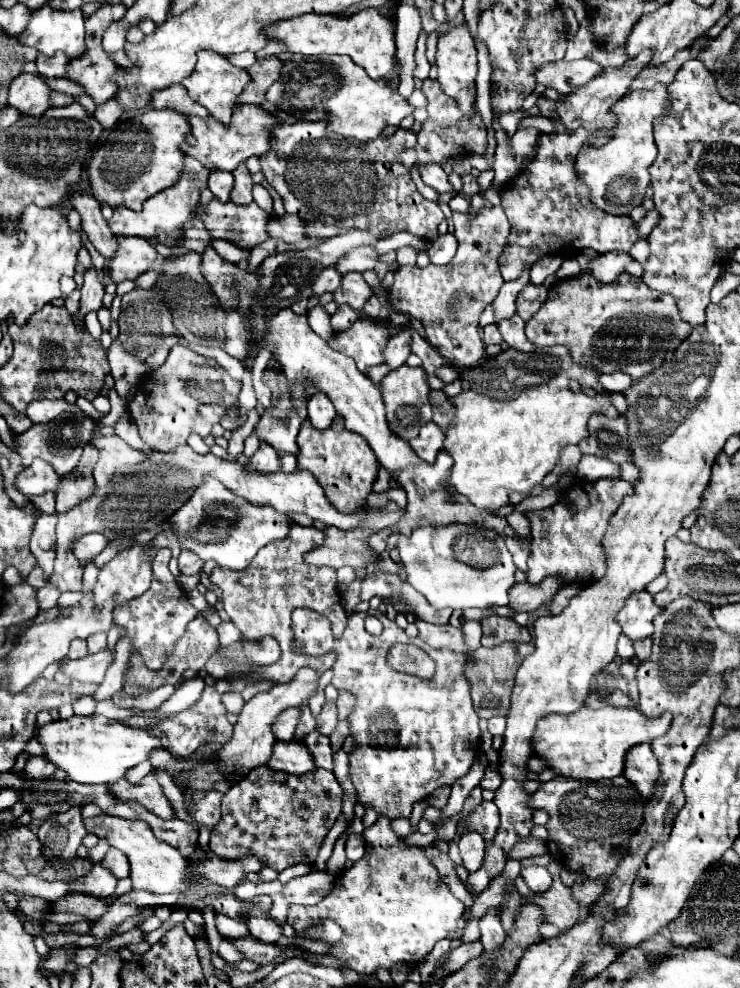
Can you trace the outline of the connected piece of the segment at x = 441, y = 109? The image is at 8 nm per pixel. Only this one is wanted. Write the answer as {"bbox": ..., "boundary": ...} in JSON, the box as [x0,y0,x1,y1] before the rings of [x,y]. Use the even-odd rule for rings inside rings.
{"bbox":[416,80,488,160],"boundary":[[[424,80],[422,92],[428,100],[428,118],[422,122],[420,132],[416,134],[416,154],[418,160],[448,160],[454,156],[466,156],[466,154],[484,154],[488,146],[488,136],[486,136],[486,126],[478,114],[478,110],[472,112],[472,116],[464,116],[458,108],[456,102],[446,96],[436,80]]]}

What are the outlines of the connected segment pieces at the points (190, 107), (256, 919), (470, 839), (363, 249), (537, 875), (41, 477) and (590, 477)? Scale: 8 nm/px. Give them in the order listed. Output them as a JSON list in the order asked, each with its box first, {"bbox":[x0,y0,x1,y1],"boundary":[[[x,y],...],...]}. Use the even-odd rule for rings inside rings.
[{"bbox":[152,84,210,118],"boundary":[[[176,84],[164,92],[156,92],[156,96],[152,96],[152,108],[162,110],[176,110],[184,116],[200,116],[200,118],[210,118],[208,112],[204,112],[204,108],[200,108],[200,104],[196,104],[188,92],[184,92],[184,86]]]},{"bbox":[246,903,282,944],"boundary":[[[250,903],[252,906],[248,918],[246,918],[246,926],[250,930],[250,934],[264,944],[274,944],[278,942],[278,938],[282,936],[282,926],[278,926],[276,922],[272,922],[268,918],[266,912],[262,912],[260,904]]]},{"bbox":[460,832,484,872],"boundary":[[[466,832],[460,838],[460,856],[468,872],[480,870],[482,860],[484,860],[484,840],[480,840],[478,832]]]},{"bbox":[334,246,378,274],"boundary":[[[360,246],[360,248],[354,248],[348,254],[344,254],[334,264],[334,268],[338,272],[342,272],[342,274],[348,274],[348,272],[366,272],[366,270],[374,270],[376,258],[378,258],[378,254],[374,252],[372,246]]]},{"bbox":[522,866,552,892],"boundary":[[[530,866],[530,868],[522,868],[522,878],[526,880],[528,888],[532,892],[546,892],[552,884],[552,876],[544,866]]]},{"bbox":[14,460,62,498],"boundary":[[[34,460],[28,468],[24,468],[16,476],[14,486],[18,488],[18,492],[22,492],[26,498],[30,498],[36,494],[44,494],[48,490],[56,492],[60,480],[62,480],[62,476],[58,476],[50,468],[50,464],[46,464],[44,460]]]},{"bbox":[578,454,620,482],"boundary":[[[586,454],[578,464],[578,476],[588,482],[596,482],[598,478],[614,478],[618,476],[618,470],[620,468],[614,462],[596,456],[586,456]]]}]

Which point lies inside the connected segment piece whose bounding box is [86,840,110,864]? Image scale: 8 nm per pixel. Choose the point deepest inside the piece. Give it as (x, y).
(96, 854)

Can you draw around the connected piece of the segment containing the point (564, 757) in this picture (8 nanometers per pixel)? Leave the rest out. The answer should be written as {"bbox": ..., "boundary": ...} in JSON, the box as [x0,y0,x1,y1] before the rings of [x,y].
{"bbox":[532,708,670,780],"boundary":[[[580,708],[572,714],[548,714],[538,720],[532,736],[532,748],[534,754],[556,772],[556,776],[576,780],[614,778],[622,774],[624,754],[628,748],[662,736],[668,730],[668,724],[670,716],[648,718],[636,708]]]}

